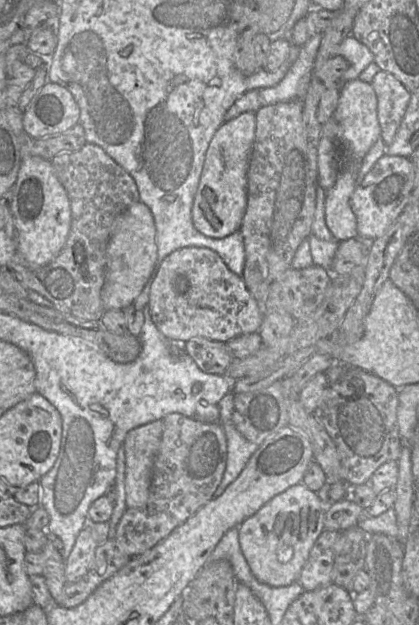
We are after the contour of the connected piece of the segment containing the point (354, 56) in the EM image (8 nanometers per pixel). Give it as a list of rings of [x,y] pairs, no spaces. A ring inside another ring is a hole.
[[[352,34],[346,36],[333,50],[333,56],[336,55],[343,56],[349,62],[349,68],[342,76],[343,83],[358,79],[361,72],[374,62],[370,49]]]

